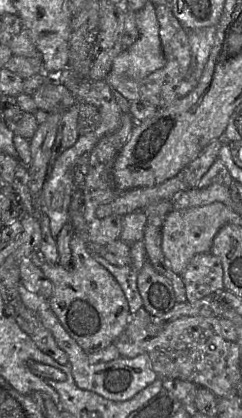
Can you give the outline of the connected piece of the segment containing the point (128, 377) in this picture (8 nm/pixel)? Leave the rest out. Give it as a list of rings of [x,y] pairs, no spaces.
[[[23,283],[19,285],[18,290],[24,305],[39,316],[43,325],[52,333],[57,345],[67,353],[74,381],[80,389],[95,392],[115,402],[121,402],[130,400],[159,378],[149,359],[142,355],[134,358],[120,356],[110,362],[91,364],[88,360],[88,354],[68,334],[51,310],[48,299],[37,294]]]

